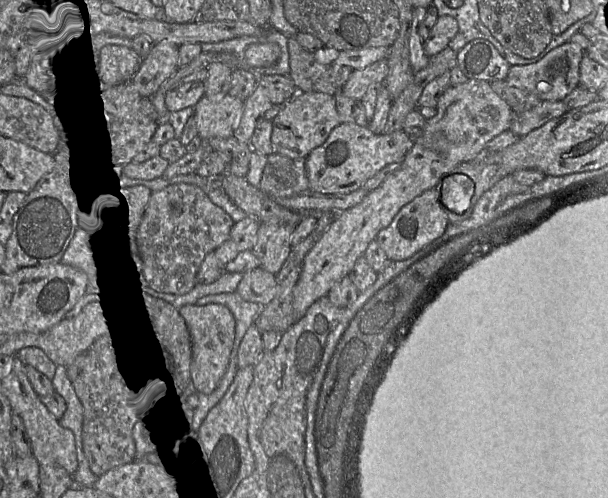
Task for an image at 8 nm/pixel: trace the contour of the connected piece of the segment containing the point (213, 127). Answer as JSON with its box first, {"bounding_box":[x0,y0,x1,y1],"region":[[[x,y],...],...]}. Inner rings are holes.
{"bounding_box":[193,94,244,142],"region":[[[230,94],[220,100],[211,100],[204,95],[193,108],[197,134],[205,142],[210,138],[233,136],[244,101]]]}

